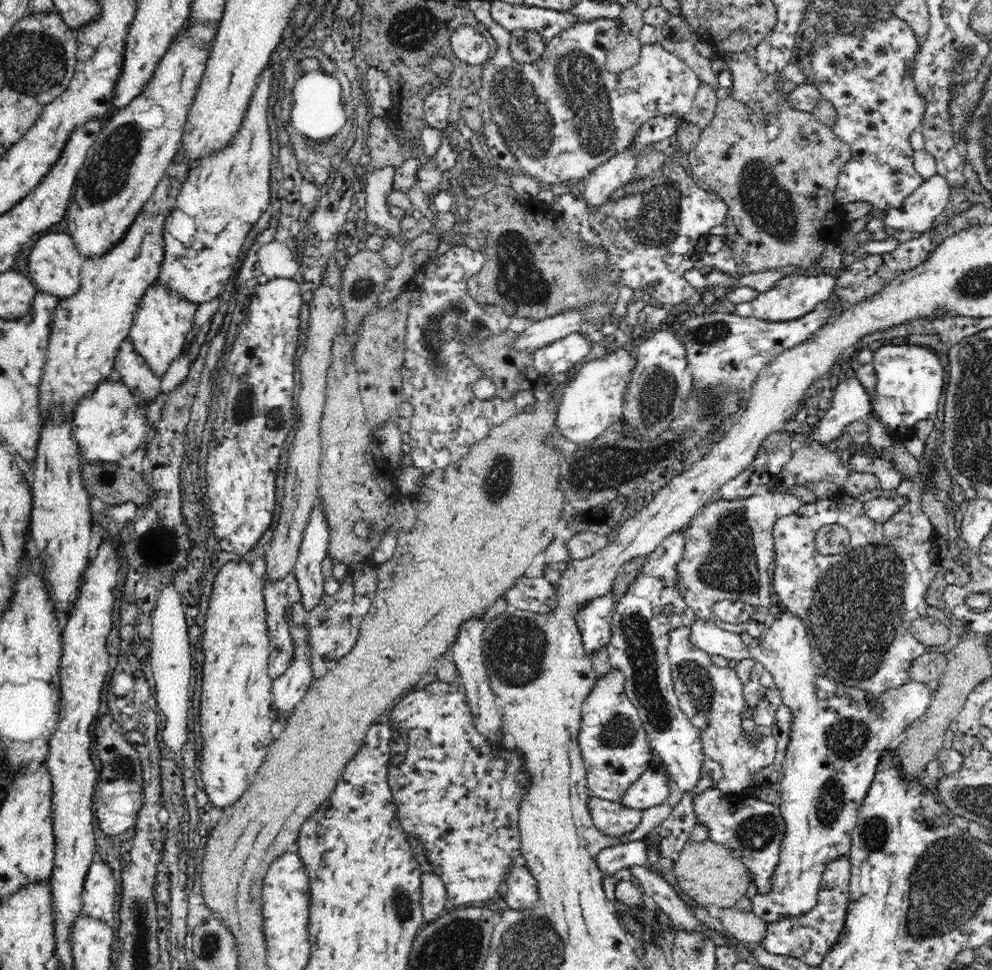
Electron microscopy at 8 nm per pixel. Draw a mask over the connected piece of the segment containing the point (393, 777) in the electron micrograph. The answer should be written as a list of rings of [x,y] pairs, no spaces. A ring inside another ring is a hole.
[[[436,680],[433,683],[428,683],[427,686],[419,691],[406,694],[397,703],[394,704],[390,710],[389,724],[393,724],[398,728],[398,732],[403,734],[406,739],[406,745],[408,745],[407,755],[404,762],[399,767],[389,768],[389,780],[391,794],[397,807],[397,818],[402,825],[404,831],[406,831],[409,844],[412,846],[414,856],[420,863],[420,868],[423,871],[435,872],[444,881],[447,888],[447,899],[451,900],[456,906],[468,906],[468,902],[483,902],[492,898],[497,889],[503,888],[504,874],[506,870],[510,868],[510,864],[513,861],[519,861],[521,851],[520,842],[518,840],[518,806],[520,800],[524,797],[524,794],[529,788],[528,775],[521,770],[521,760],[514,752],[507,752],[504,748],[504,752],[500,754],[500,758],[494,757],[490,753],[490,747],[484,743],[484,737],[476,731],[474,727],[472,713],[469,712],[469,708],[466,705],[464,689],[459,683],[446,684],[440,680]]]

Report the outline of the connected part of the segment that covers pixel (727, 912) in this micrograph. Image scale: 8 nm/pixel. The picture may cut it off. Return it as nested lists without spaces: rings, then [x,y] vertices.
[[[732,907],[718,909],[717,914],[724,929],[742,942],[758,946],[765,937],[768,925],[753,911],[738,910]]]

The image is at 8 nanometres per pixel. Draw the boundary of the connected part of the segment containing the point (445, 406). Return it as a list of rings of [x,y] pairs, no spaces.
[[[458,245],[455,247],[451,247],[444,254],[440,254],[432,260],[432,262],[422,265],[418,268],[417,275],[414,279],[412,279],[408,287],[406,289],[407,293],[410,295],[409,301],[409,310],[406,316],[406,335],[404,342],[404,358],[402,358],[402,365],[400,370],[401,381],[402,381],[402,390],[403,397],[406,402],[409,402],[413,406],[413,415],[409,418],[411,422],[411,427],[407,432],[410,436],[410,442],[408,442],[408,447],[406,450],[411,453],[411,458],[413,459],[413,464],[423,468],[426,473],[429,473],[431,470],[435,468],[442,468],[448,466],[448,464],[452,464],[461,458],[464,458],[469,453],[469,450],[474,444],[477,444],[481,439],[484,439],[485,436],[493,429],[496,428],[499,424],[502,424],[507,418],[511,416],[517,416],[520,413],[527,412],[531,410],[533,406],[538,400],[536,400],[536,396],[534,396],[533,389],[524,389],[524,390],[516,390],[516,392],[512,392],[506,399],[504,398],[494,398],[489,401],[478,400],[472,392],[472,384],[476,382],[476,380],[483,378],[483,375],[480,373],[480,370],[473,364],[473,362],[466,357],[466,355],[461,354],[460,352],[460,343],[457,343],[457,340],[453,338],[453,328],[451,325],[456,323],[464,333],[470,333],[470,335],[474,337],[478,337],[478,339],[486,339],[488,336],[507,331],[507,325],[511,322],[511,319],[497,306],[488,306],[488,305],[480,305],[474,301],[472,295],[469,293],[467,283],[470,281],[471,277],[475,275],[481,268],[482,264],[484,264],[484,255],[480,251],[472,250],[472,248],[467,245]]]

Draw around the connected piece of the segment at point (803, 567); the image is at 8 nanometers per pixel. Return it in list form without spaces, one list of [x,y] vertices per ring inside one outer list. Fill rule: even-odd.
[[[906,479],[891,491],[881,488],[854,497],[848,492],[838,492],[826,499],[802,503],[800,508],[788,516],[779,518],[774,525],[772,540],[775,542],[774,590],[786,612],[802,621],[810,645],[813,648],[812,659],[820,671],[832,678],[841,687],[863,686],[869,696],[880,694],[892,686],[906,684],[908,668],[913,660],[930,652],[948,652],[954,644],[936,644],[926,646],[916,639],[912,622],[922,616],[932,616],[946,624],[946,614],[942,609],[926,603],[926,592],[933,578],[940,570],[942,561],[932,554],[930,538],[936,528],[923,513],[920,504],[920,483],[915,479]],[[907,496],[908,504],[892,521],[884,524],[874,522],[865,513],[863,503],[875,498],[894,498]],[[826,524],[840,524],[848,530],[851,541],[839,555],[820,555],[814,545],[817,530]]]

